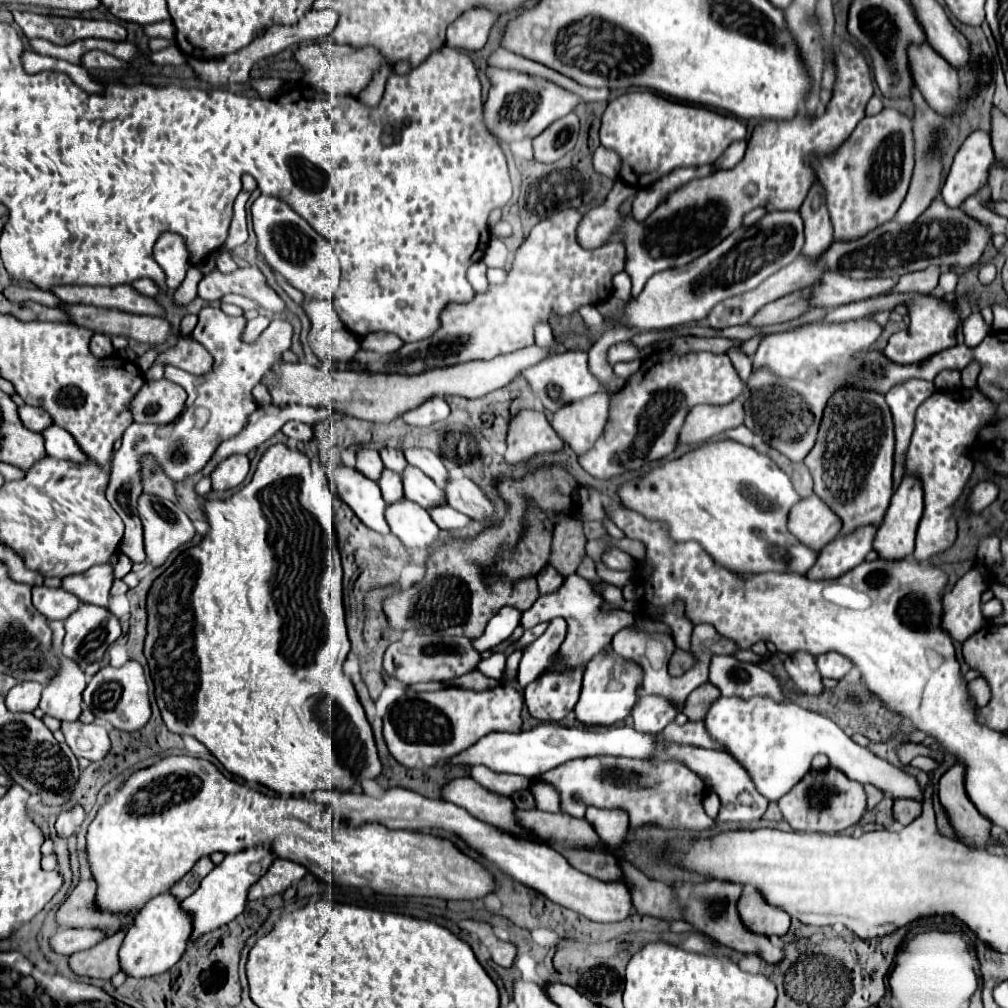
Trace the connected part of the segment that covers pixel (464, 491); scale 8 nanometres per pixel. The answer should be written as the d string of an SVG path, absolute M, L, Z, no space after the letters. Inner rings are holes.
M450 479L446 485L448 505L456 511L468 515L470 519L486 519L494 517L494 503L488 495L470 479Z

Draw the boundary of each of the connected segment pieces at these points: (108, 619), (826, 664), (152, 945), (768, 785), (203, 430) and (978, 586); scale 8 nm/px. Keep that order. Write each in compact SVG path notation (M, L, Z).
M80 605L64 621L66 637L62 653L82 667L104 657L106 649L120 637L120 621L100 605Z
M824 653L824 655L818 655L816 657L816 665L818 665L818 671L822 677L828 677L828 679L842 679L850 669L852 669L852 663L840 655L840 653Z
M170 891L160 893L144 905L144 909L136 915L134 925L128 929L120 947L122 969L132 977L150 977L168 971L186 951L190 931L194 931L194 919L190 913L182 909L182 903Z
M718 697L704 717L704 727L708 735L718 741L726 753L734 755L736 761L748 771L756 789L768 799L778 801L788 793L808 771L814 755L824 753L830 759L830 765L844 771L850 779L866 785L872 783L884 793L890 793L894 799L912 797L922 801L922 791L918 783L908 773L898 767L882 761L868 749L856 745L834 721L828 717L808 711L792 701L774 701L772 697Z
M204 307L198 313L194 339L204 345L206 351L214 357L214 369L208 375L196 377L178 367L168 365L164 377L184 387L184 391L188 393L186 409L182 411L182 415L178 415L176 421L166 425L132 423L122 437L122 447L112 459L112 473L106 489L106 499L110 501L110 505L114 505L114 511L122 517L126 525L124 537L120 541L120 551L126 553L134 563L146 559L146 553L142 549L142 521L136 511L138 497L142 493L140 465L136 459L144 453L152 453L172 481L182 481L190 475L200 473L216 453L218 445L230 437L236 437L246 427L250 413L254 413L254 409L258 407L252 397L252 387L260 383L262 375L268 373L270 367L274 367L276 363L280 363L282 355L290 349L292 327L282 319L274 319L252 343L242 341L244 327L244 317L230 317L218 307Z
M970 569L950 593L944 597L944 617L942 627L950 633L954 641L966 641L974 635L986 619L980 613L980 595L988 589L984 573L980 569Z

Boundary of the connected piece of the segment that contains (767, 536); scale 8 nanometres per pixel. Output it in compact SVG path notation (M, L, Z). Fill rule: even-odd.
M724 439L704 443L670 463L655 462L650 466L650 473L620 487L620 497L628 509L644 515L648 521L666 523L672 541L698 541L714 561L736 575L758 575L768 571L790 571L804 575L814 565L818 557L816 551L802 545L788 529L788 513L792 505L800 501L800 497L790 485L790 477L770 457L748 445Z

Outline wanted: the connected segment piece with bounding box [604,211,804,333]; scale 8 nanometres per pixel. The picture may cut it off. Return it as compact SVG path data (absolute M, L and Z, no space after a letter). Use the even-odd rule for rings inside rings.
M772 211L752 227L740 227L714 249L692 263L656 273L648 279L642 293L630 299L616 315L604 317L604 327L632 327L638 333L668 329L692 321L702 321L710 309L738 293L760 285L766 277L792 263L804 245L804 227L798 211Z

